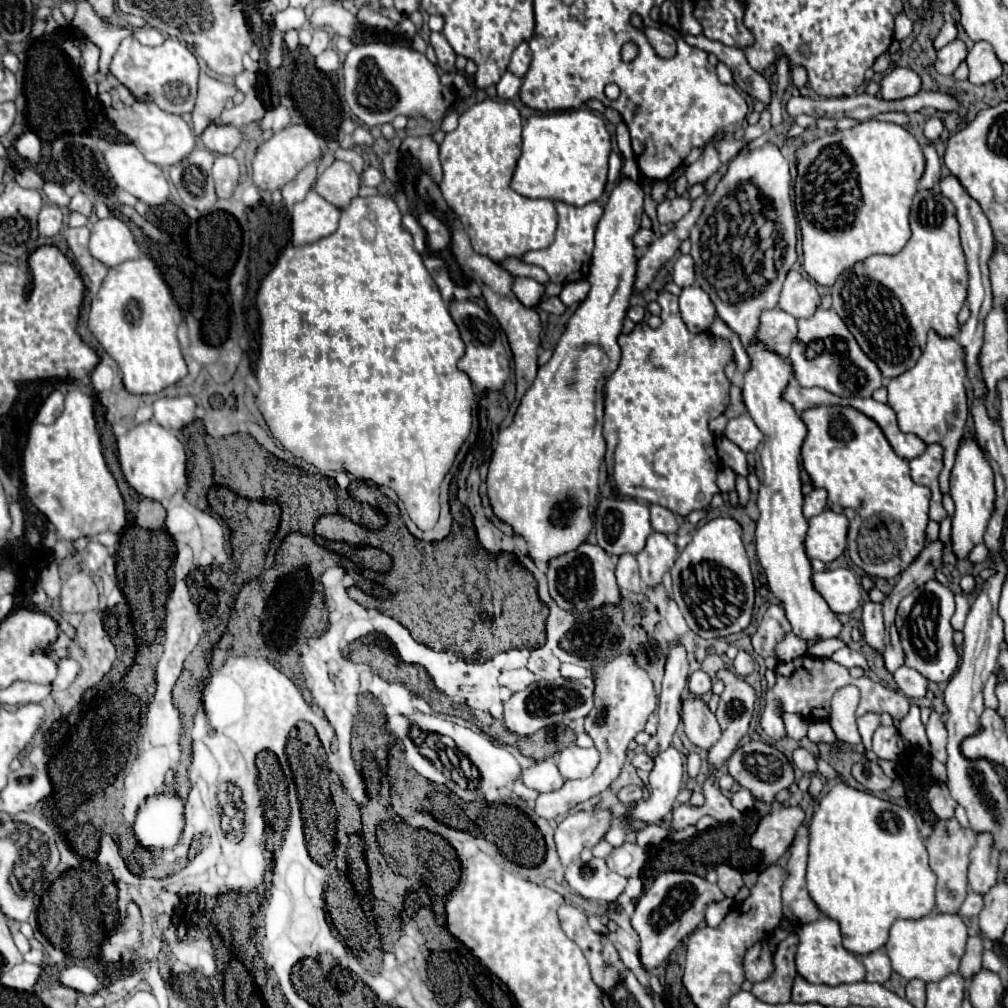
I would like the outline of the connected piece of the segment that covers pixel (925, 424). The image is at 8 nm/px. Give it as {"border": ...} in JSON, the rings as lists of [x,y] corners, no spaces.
{"border":[[[929,332],[925,352],[919,362],[905,374],[887,382],[887,404],[897,414],[899,430],[919,436],[925,444],[941,444],[945,448],[945,466],[939,476],[941,492],[949,492],[949,474],[955,462],[959,440],[967,430],[967,390],[965,390],[965,366],[963,350],[953,338],[941,338]]]}

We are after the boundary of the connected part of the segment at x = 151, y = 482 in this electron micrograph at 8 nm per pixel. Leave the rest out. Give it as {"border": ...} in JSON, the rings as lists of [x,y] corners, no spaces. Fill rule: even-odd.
{"border":[[[147,420],[135,426],[133,430],[129,430],[125,436],[119,436],[117,448],[119,448],[121,470],[129,486],[133,486],[139,494],[151,500],[163,500],[163,498],[171,498],[177,490],[187,486],[185,448],[175,434],[171,434],[167,428],[159,426],[157,422]]]}

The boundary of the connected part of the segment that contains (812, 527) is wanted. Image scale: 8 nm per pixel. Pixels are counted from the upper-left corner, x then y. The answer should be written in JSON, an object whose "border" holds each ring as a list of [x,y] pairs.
{"border":[[[831,510],[821,512],[809,520],[809,530],[805,534],[805,552],[809,558],[821,562],[833,562],[845,552],[849,522],[843,514]]]}

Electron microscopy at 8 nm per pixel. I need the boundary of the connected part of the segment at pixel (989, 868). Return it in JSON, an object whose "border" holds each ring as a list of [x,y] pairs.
{"border":[[[983,832],[977,834],[977,842],[969,854],[969,886],[971,890],[985,894],[997,882],[997,860],[999,850],[995,850],[993,836]]]}

